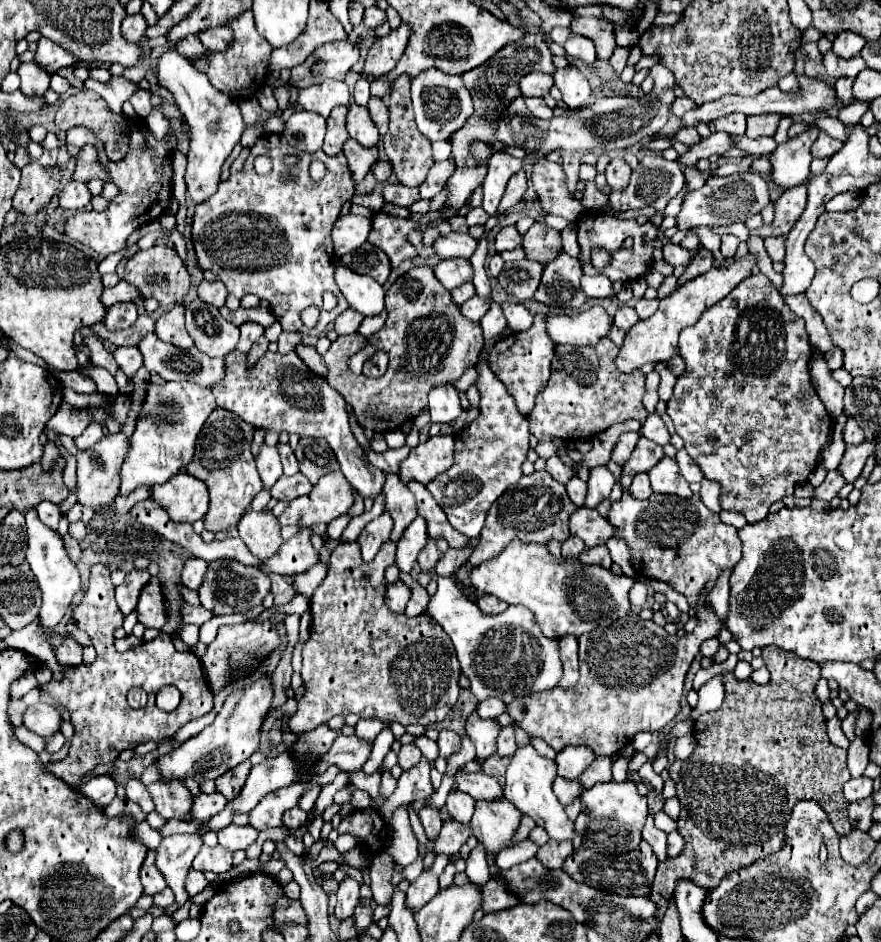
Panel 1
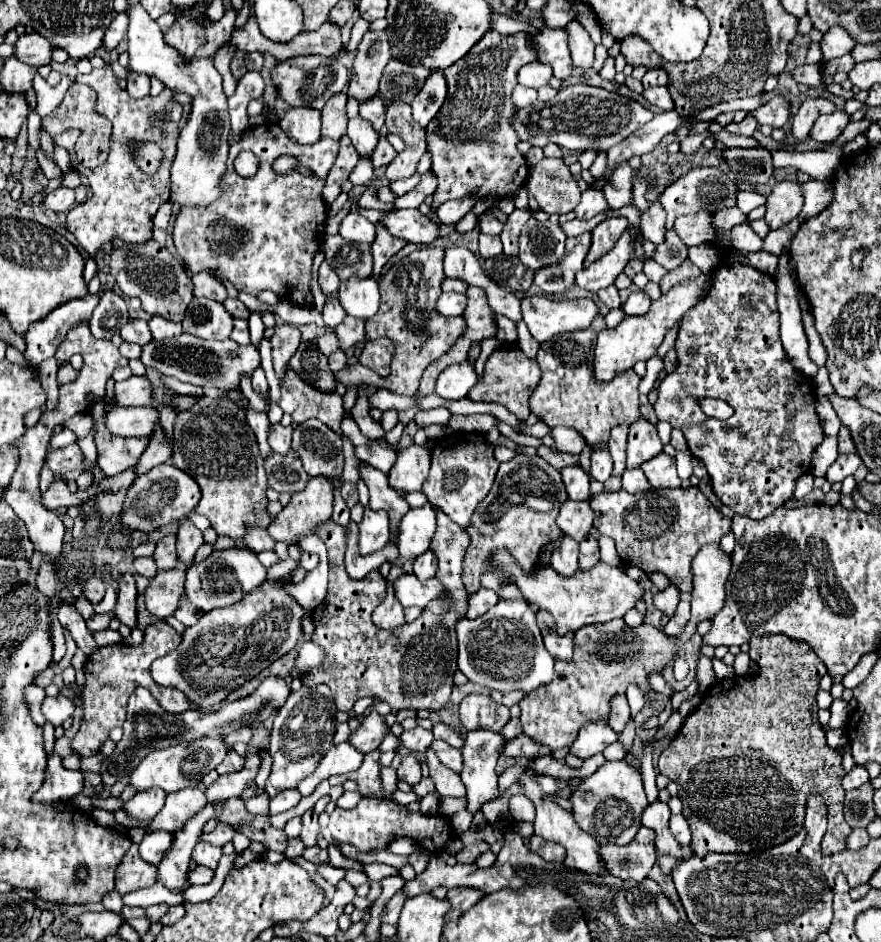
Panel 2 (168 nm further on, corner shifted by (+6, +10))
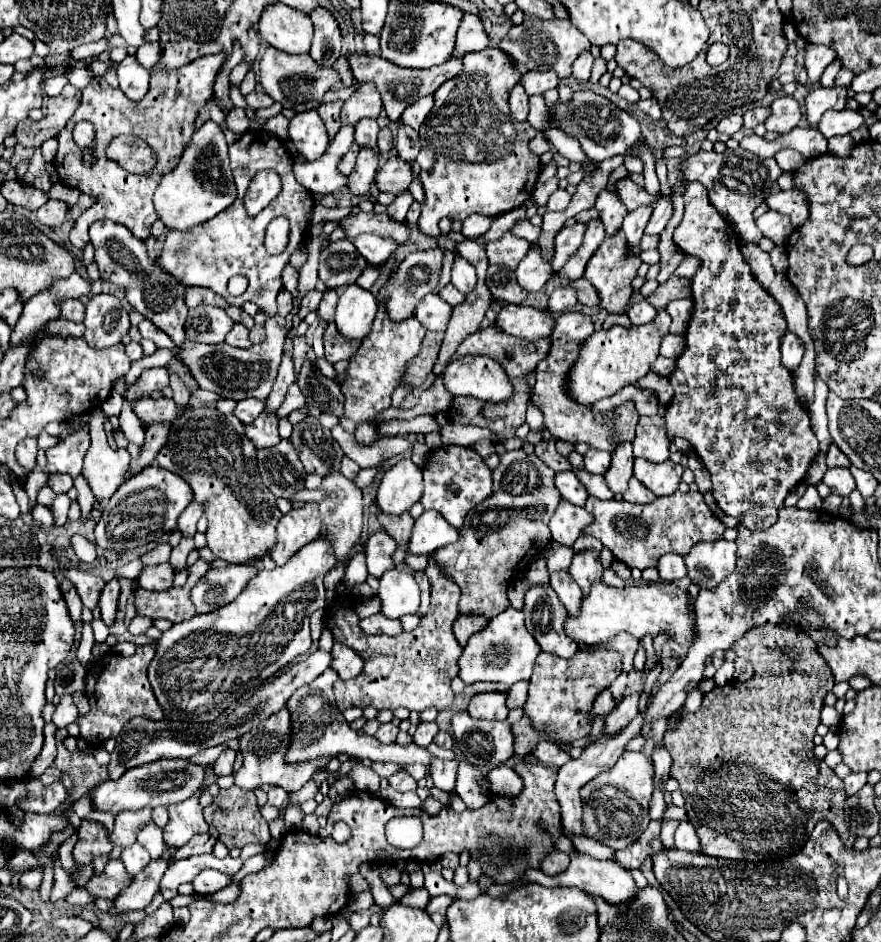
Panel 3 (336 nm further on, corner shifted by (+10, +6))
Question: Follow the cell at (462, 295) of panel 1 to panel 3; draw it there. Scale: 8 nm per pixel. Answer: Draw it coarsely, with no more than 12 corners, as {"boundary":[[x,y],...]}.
{"boundary":[[450,283],[440,291],[440,297],[452,307],[464,301],[460,293]]}

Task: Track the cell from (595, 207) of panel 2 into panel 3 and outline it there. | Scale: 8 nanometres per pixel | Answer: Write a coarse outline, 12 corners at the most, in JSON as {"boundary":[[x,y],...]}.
{"boundary":[[586,225],[564,227],[556,235],[554,273],[578,251]]}

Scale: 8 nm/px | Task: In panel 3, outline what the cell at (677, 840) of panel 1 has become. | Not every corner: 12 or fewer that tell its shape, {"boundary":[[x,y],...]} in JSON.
{"boundary":[[682,821],[676,829],[676,849],[700,853],[694,827]]}

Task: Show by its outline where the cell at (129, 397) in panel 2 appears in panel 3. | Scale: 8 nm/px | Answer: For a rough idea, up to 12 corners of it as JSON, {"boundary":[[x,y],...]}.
{"boundary":[[166,367],[146,369],[126,399],[150,397],[168,385]]}

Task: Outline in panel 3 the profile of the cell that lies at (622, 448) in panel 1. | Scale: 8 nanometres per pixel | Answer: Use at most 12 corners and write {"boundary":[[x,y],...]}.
{"boundary":[[630,443],[612,453],[604,479],[614,495],[632,479]]}

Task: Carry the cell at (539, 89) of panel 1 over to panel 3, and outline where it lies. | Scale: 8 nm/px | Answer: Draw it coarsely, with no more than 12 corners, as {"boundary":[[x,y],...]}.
{"boundary":[[528,71],[520,83],[528,95],[558,87],[554,71]]}

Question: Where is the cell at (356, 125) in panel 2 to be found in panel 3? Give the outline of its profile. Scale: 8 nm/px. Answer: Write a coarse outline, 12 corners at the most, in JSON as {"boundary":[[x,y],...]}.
{"boundary":[[360,149],[346,185],[354,197],[368,195],[376,169],[376,153]]}

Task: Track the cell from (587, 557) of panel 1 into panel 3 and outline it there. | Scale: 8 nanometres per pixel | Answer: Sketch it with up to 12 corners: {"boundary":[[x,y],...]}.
{"boundary":[[596,551],[576,553],[568,573],[586,597],[590,585],[602,581]]}

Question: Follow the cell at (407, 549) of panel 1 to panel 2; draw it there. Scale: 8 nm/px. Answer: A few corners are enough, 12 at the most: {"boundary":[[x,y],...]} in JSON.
{"boundary":[[430,503],[400,521],[398,551],[422,555],[436,531]]}

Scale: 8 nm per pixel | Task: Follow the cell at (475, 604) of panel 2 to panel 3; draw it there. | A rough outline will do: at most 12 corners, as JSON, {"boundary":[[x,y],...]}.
{"boundary":[[460,615],[454,621],[454,635],[464,647],[470,635],[486,629],[488,619]]}

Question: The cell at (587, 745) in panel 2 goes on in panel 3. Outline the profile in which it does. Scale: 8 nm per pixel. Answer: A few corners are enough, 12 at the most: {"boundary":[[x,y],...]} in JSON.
{"boundary":[[640,693],[624,701],[604,719],[606,735],[618,733],[638,713]]}

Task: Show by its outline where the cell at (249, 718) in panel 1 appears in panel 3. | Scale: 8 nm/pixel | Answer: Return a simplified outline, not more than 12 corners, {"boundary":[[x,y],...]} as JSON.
{"boundary":[[134,767],[92,787],[94,811],[140,811],[192,797],[204,767]]}

